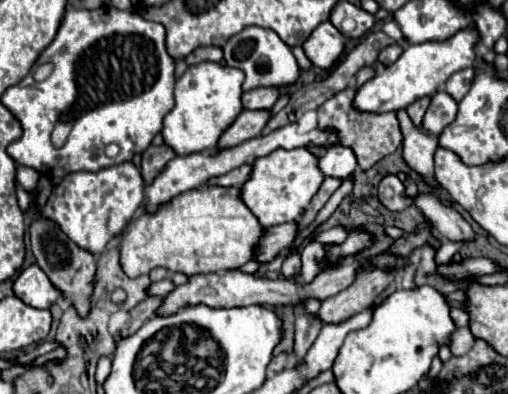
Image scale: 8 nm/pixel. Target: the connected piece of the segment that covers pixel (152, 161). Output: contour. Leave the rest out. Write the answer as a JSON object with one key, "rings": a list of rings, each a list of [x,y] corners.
{"rings":[[[162,144],[162,146],[148,146],[142,152],[142,166],[140,166],[144,182],[150,184],[174,156],[176,156],[174,150],[170,146],[166,146],[166,144]]]}

